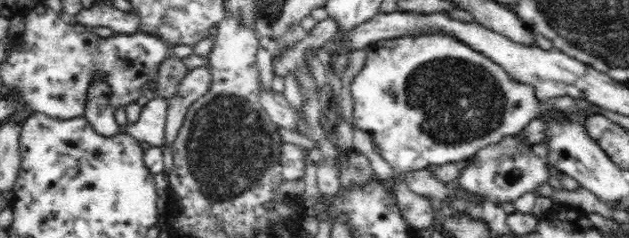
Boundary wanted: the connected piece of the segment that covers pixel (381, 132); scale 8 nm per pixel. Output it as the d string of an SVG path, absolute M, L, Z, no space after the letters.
M420 32L420 34L404 34L404 36L393 39L384 39L380 42L370 46L370 52L378 54L376 60L366 60L362 69L354 77L350 84L350 91L353 98L353 124L358 126L360 130L368 132L372 138L378 154L390 164L390 166L398 172L399 178L404 179L404 172L412 170L426 169L430 164L443 165L446 163L455 163L458 161L465 161L470 158L470 154L476 154L480 149L487 146L494 145L498 142L498 138L506 138L513 134L522 133L525 126L542 110L546 110L544 103L539 101L535 95L535 88L532 85L521 83L513 80L508 74L508 71L494 62L486 55L473 50L470 45L450 36L449 34L442 34L441 32Z

